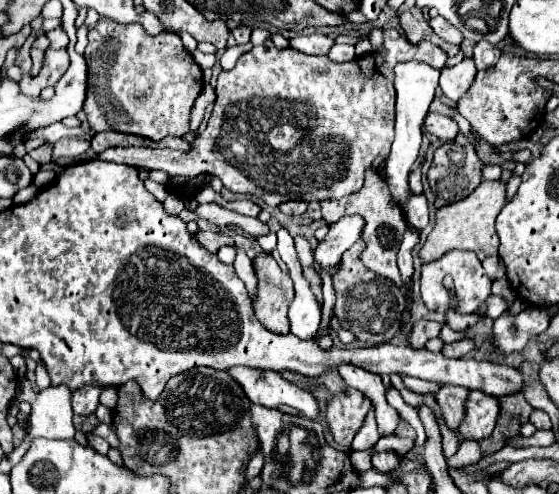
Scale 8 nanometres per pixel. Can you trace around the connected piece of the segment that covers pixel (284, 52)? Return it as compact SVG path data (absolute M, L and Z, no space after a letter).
M394 29L384 31L384 49L382 53L374 53L374 55L364 55L364 57L356 57L354 61L348 63L334 63L328 57L316 57L316 55L306 55L298 49L276 49L274 43L270 39L266 39L262 45L252 47L248 53L244 53L236 67L230 71L222 71L218 75L218 85L216 85L216 103L214 103L214 111L212 117L208 121L206 131L202 131L190 145L190 151L172 151L172 149L148 149L148 147L110 147L106 151L102 151L100 155L96 155L96 159L102 161L114 161L114 163L124 163L124 165L132 165L138 169L162 169L168 175L186 175L186 177L196 177L200 173L212 173L216 177L220 177L220 181L224 183L224 187L228 187L230 191L236 193L252 193L256 197L260 197L268 207L278 207L284 201L292 201L292 199L302 199L302 201L322 201L322 199L340 199L346 197L348 193L354 193L356 189L360 189L360 185L364 183L364 169L378 157L378 153L386 159L390 153L390 145L394 141L394 101L396 101L396 93L394 93L394 85L392 85L392 69L396 63L400 61L424 61L436 69L442 69L446 63L446 53L432 45L430 41L422 41L418 45L412 45L404 35L400 35Z

